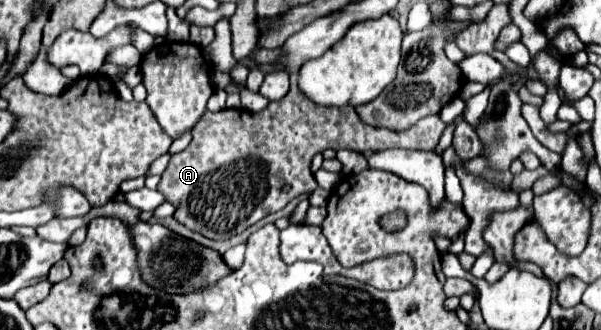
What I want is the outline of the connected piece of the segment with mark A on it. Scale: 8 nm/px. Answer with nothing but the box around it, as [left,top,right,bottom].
[157,75,445,239]

